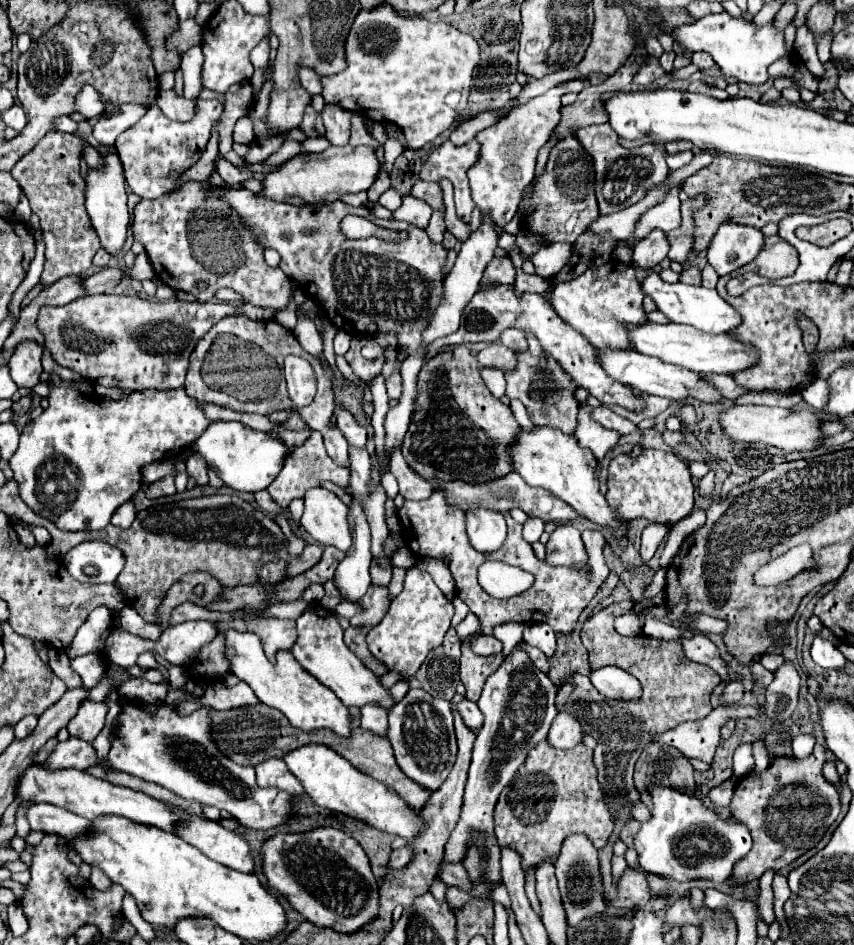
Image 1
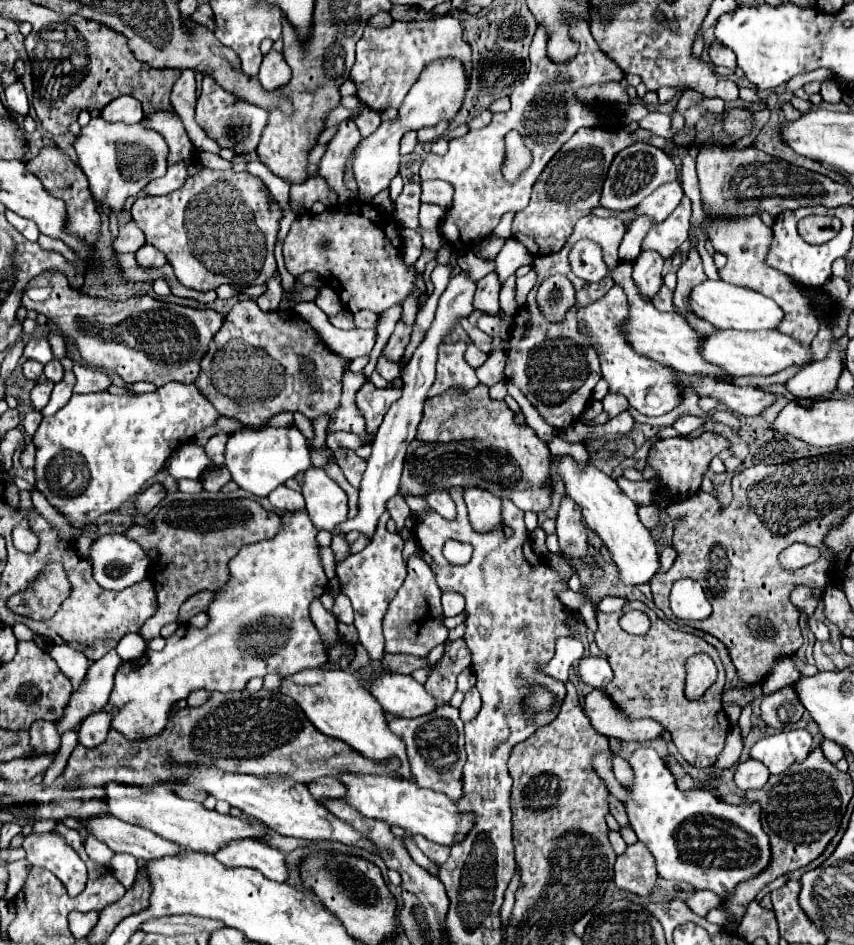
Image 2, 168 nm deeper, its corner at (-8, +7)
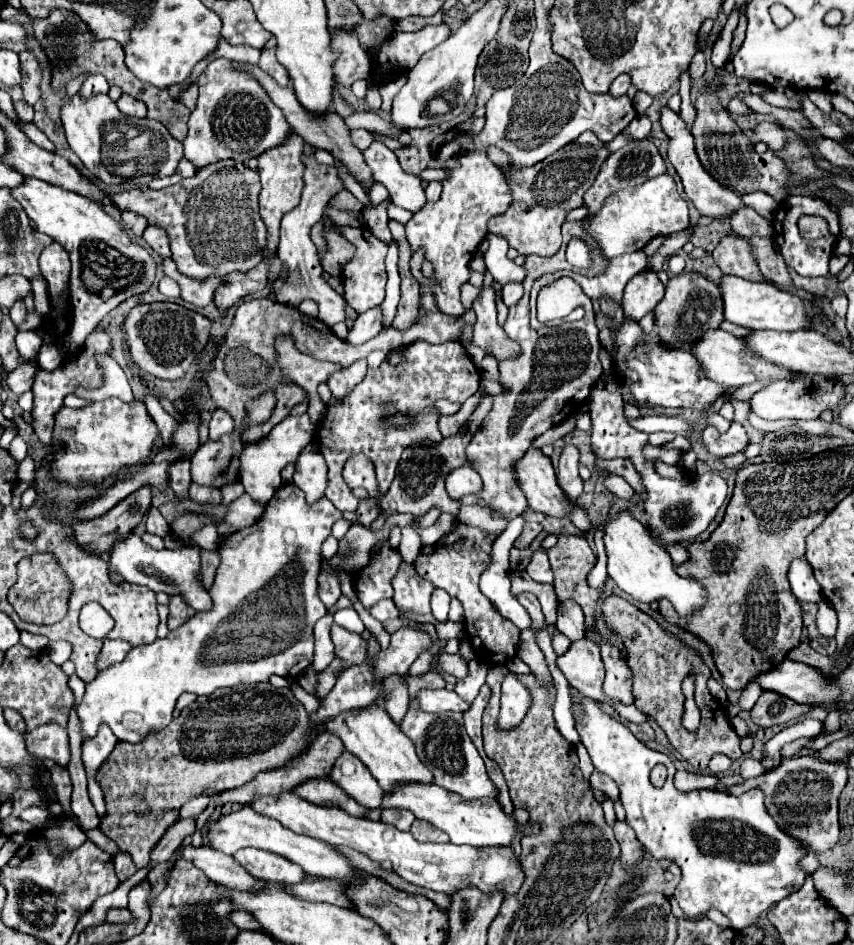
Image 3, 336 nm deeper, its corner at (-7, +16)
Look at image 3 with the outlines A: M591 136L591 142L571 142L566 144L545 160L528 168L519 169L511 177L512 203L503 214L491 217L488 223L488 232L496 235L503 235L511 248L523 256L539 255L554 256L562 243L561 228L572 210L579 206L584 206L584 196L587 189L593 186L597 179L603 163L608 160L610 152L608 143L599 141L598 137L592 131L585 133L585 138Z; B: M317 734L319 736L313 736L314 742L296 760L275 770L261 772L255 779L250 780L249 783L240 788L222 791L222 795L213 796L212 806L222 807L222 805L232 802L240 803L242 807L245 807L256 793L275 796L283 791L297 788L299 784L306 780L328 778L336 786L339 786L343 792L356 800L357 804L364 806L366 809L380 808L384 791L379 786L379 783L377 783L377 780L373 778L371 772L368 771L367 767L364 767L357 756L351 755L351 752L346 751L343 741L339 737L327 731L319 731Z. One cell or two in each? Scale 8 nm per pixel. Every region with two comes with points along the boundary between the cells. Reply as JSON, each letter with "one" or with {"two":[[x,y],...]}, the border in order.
{"A":"one","B":{"two":[[345,751],[334,761],[327,774],[328,777]]}}

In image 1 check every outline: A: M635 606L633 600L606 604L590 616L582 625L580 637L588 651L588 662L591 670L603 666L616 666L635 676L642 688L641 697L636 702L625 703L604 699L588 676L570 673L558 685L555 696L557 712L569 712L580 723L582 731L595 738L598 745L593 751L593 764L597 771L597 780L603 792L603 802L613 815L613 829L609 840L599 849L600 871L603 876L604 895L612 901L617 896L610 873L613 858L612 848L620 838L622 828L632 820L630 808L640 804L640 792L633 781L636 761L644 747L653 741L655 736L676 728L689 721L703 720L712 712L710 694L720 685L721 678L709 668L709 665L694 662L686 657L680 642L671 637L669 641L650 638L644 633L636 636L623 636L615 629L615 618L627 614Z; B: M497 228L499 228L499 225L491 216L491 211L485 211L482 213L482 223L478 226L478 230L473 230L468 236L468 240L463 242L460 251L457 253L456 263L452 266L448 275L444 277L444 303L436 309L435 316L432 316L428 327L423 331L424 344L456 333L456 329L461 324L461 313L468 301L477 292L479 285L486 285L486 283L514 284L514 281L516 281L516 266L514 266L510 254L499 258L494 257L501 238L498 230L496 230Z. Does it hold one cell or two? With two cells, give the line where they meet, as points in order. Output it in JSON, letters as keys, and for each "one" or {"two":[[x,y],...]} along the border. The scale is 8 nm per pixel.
{"A":"one","B":{"two":[[495,257],[483,270],[480,279],[482,283]]}}

